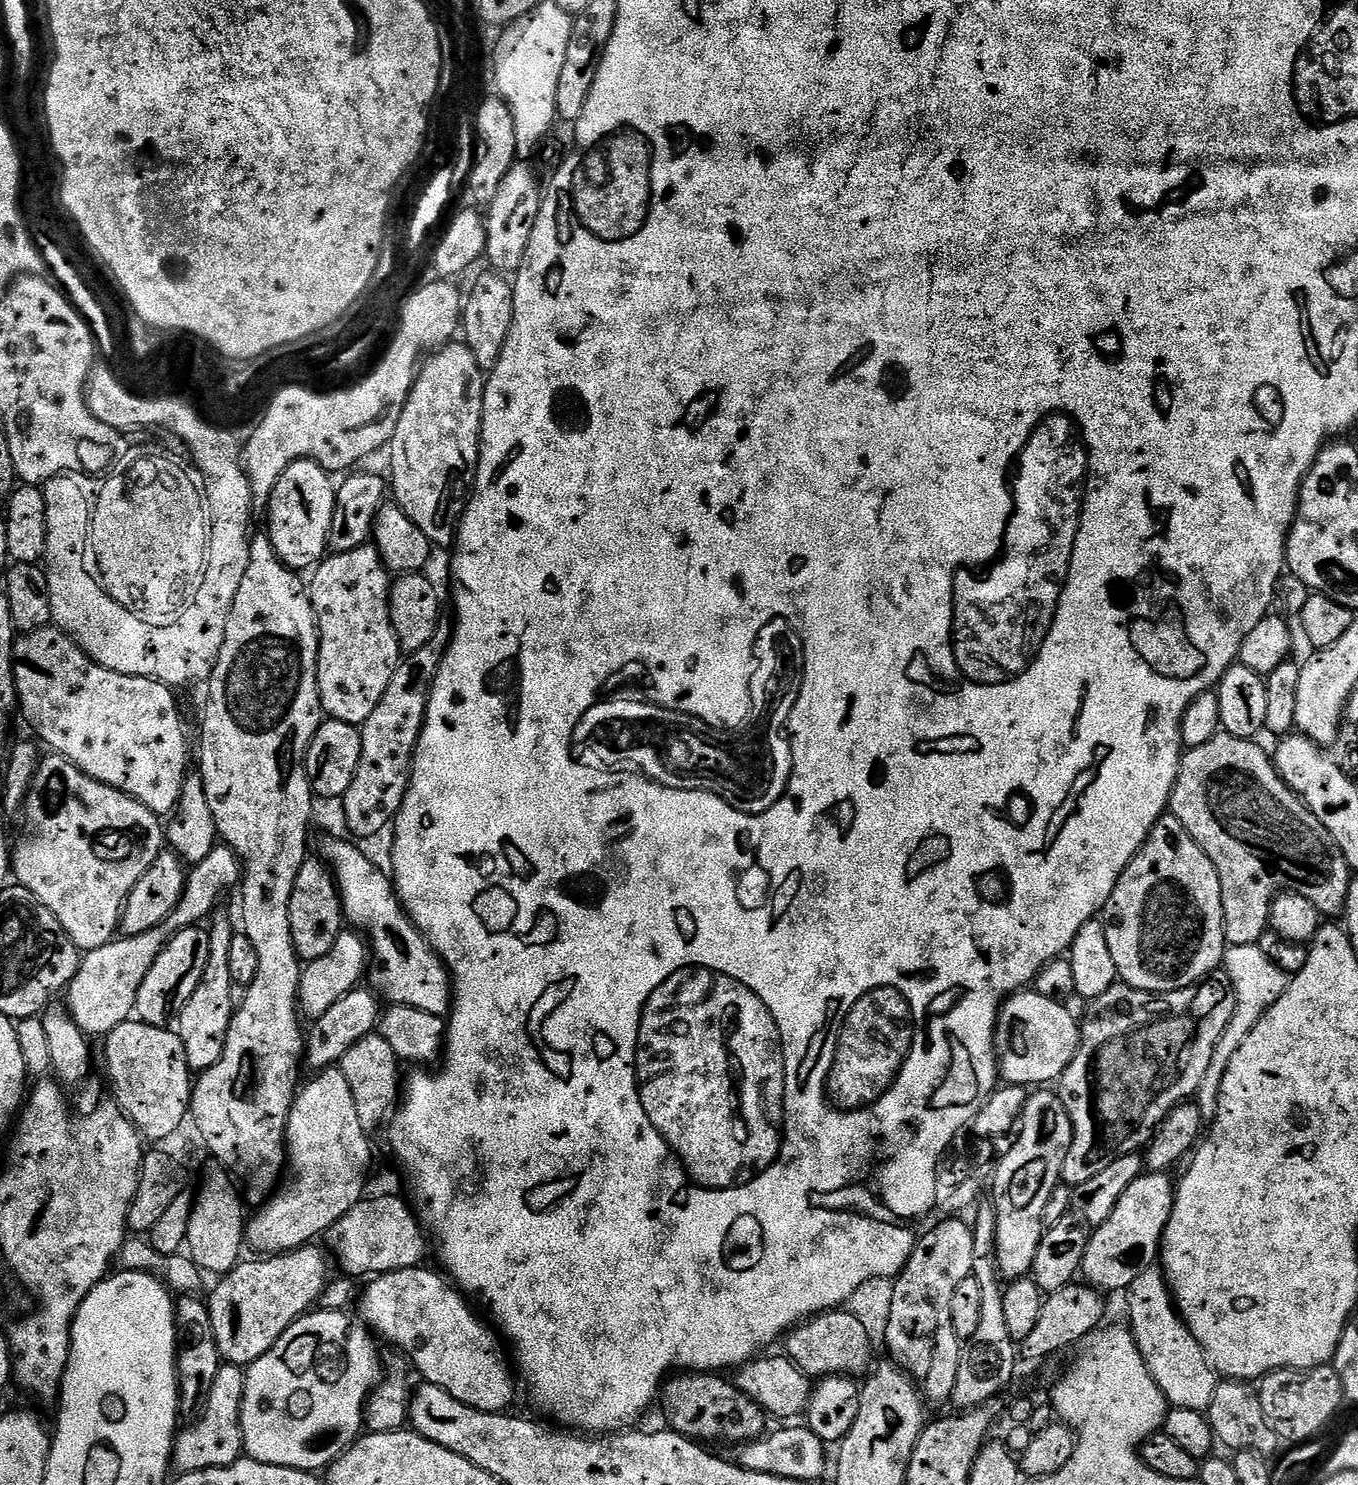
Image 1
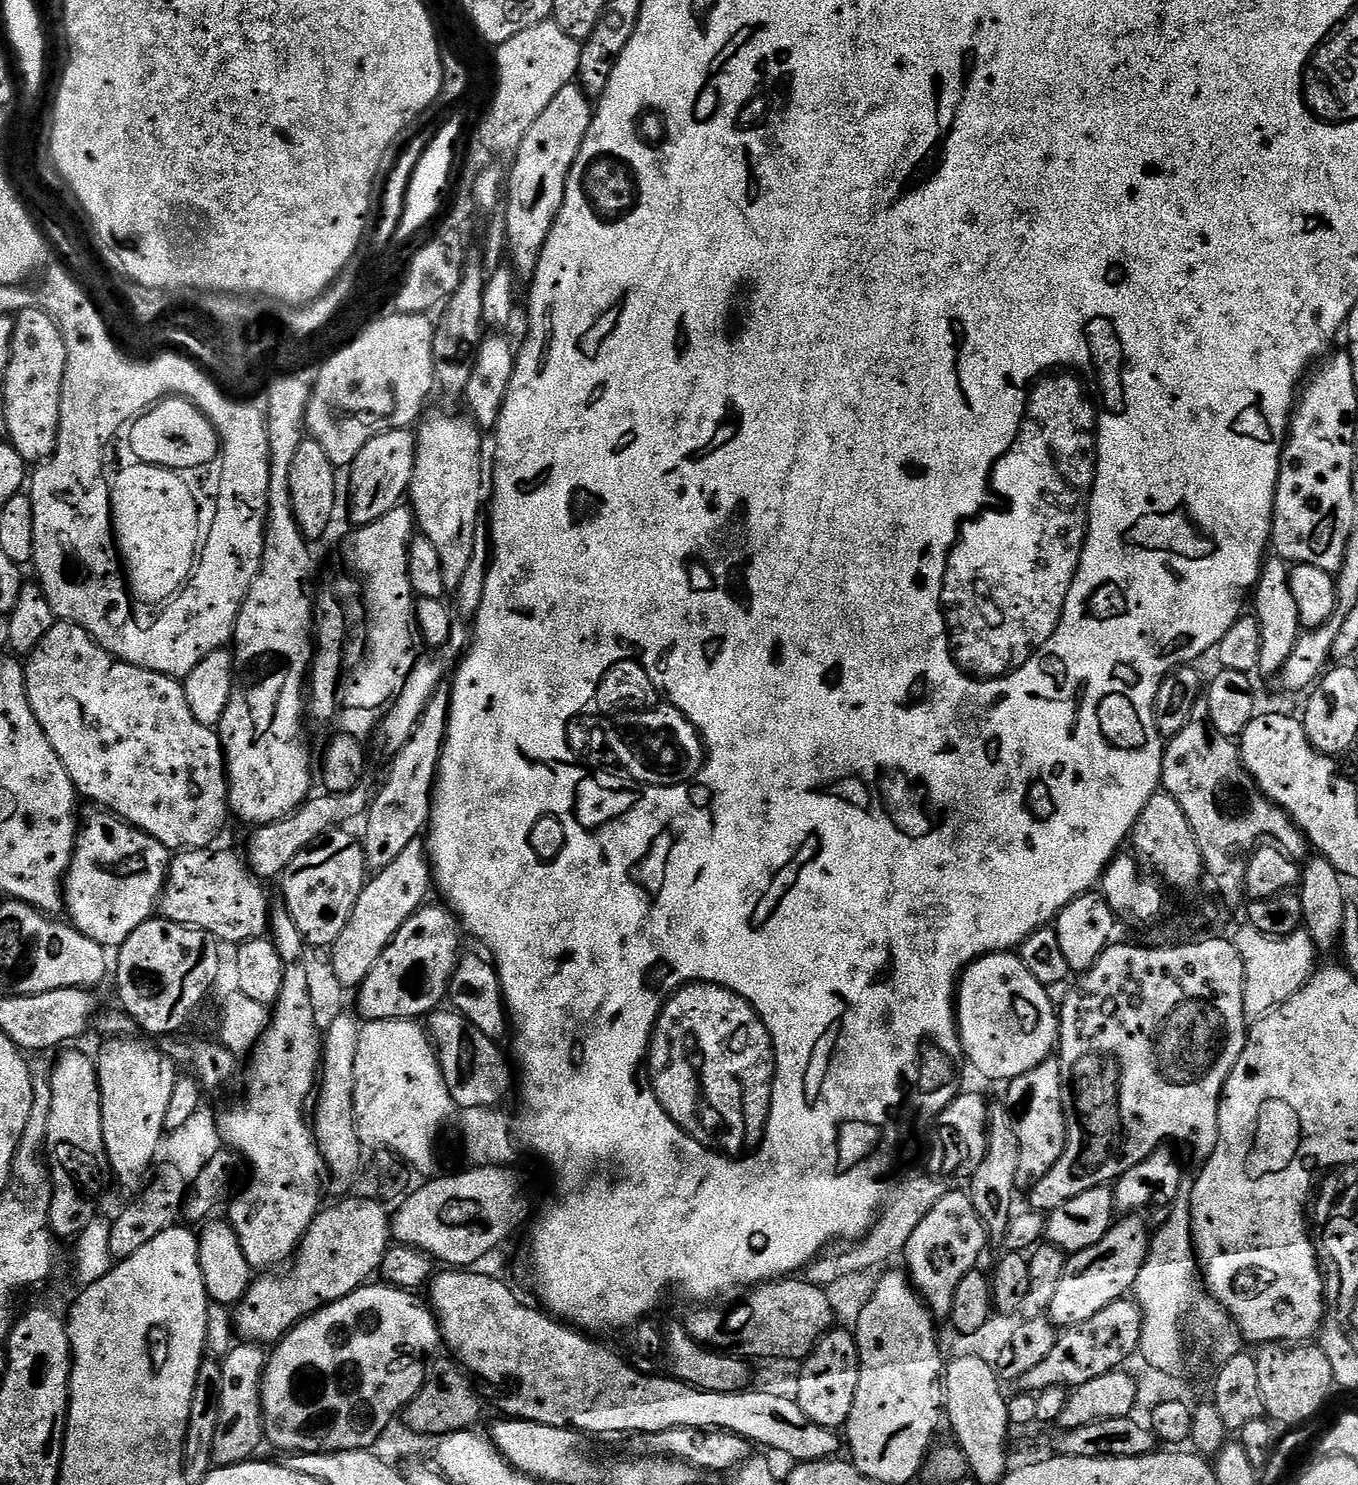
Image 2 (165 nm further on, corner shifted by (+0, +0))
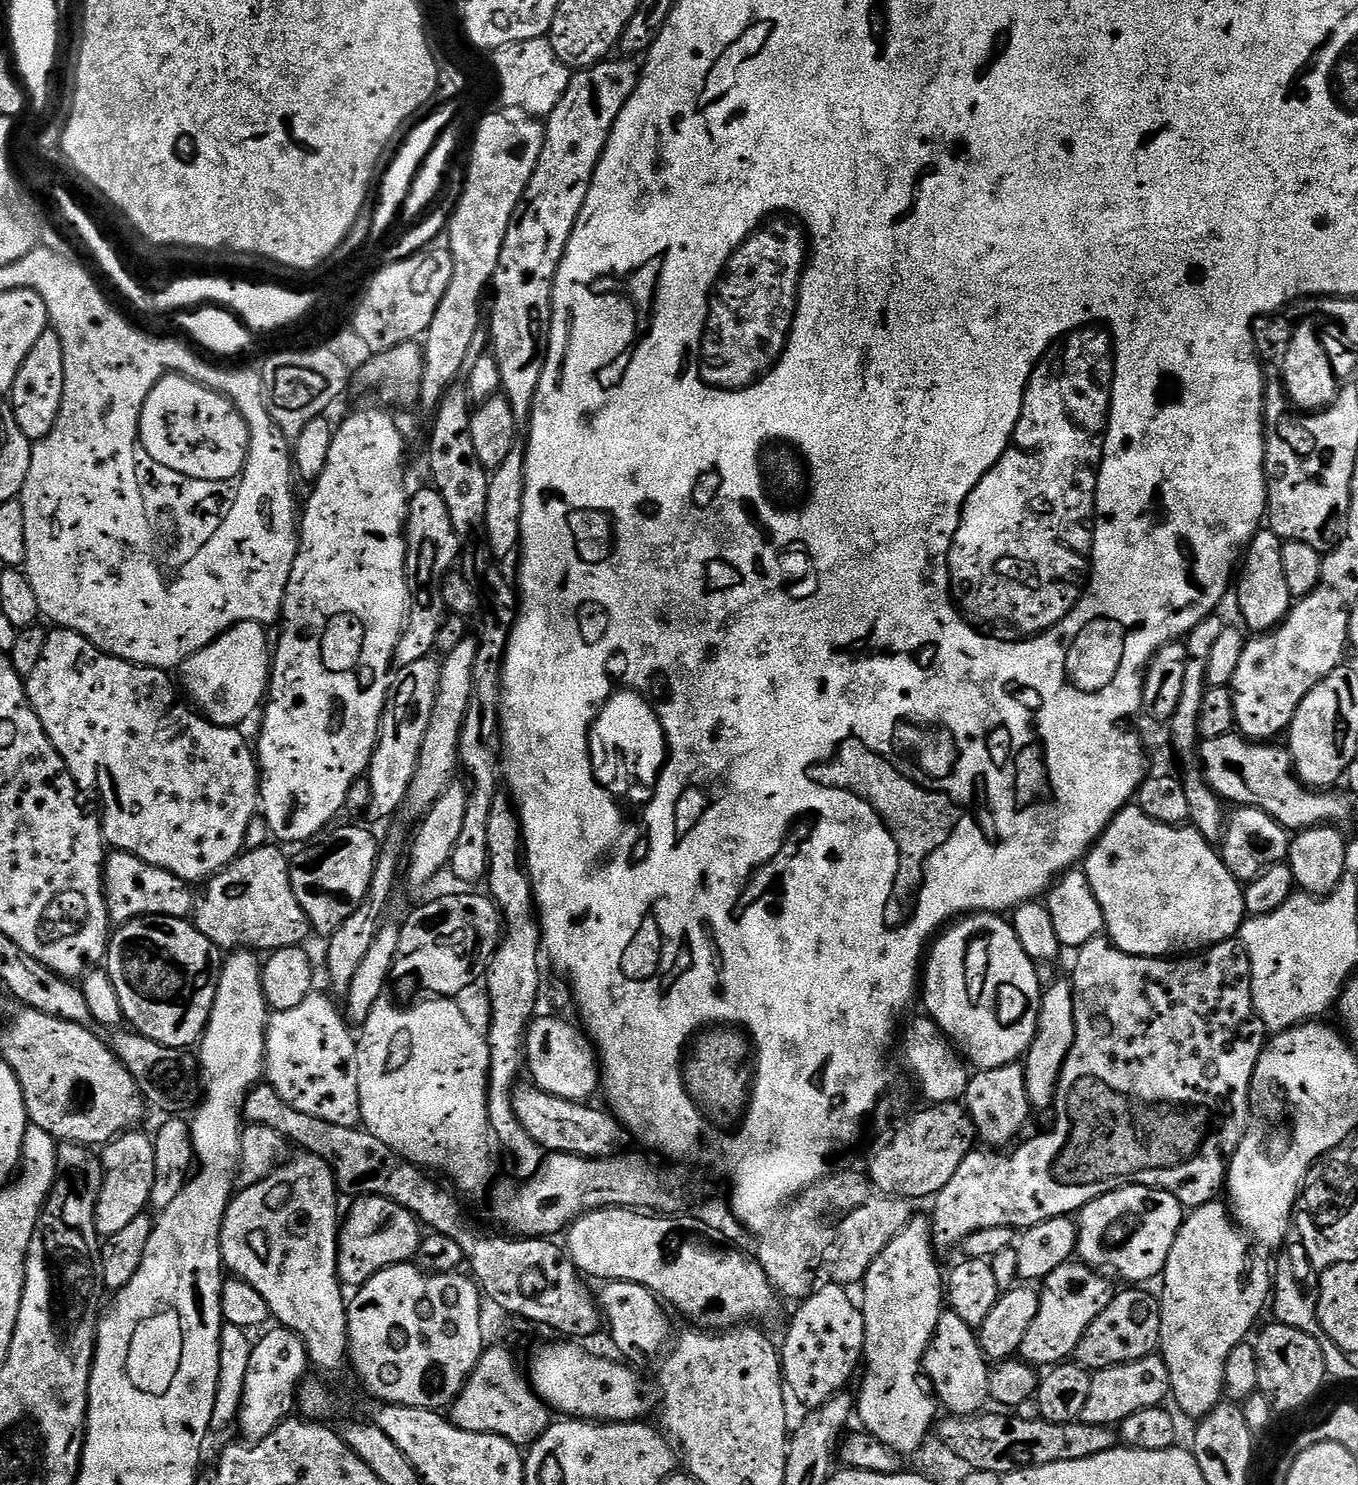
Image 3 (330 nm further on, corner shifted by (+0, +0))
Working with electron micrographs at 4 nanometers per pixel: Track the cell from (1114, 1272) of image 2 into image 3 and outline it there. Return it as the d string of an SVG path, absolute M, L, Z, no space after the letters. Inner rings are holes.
M1083 1262L1063 1264L1050 1273L1039 1289L1038 1316L1030 1330L1026 1330L1026 1338L1022 1338L1019 1359L1033 1366L1065 1363L1075 1353L1078 1342L1082 1342L1082 1334L1086 1334L1090 1322L1113 1302L1114 1287L1107 1278L1103 1271L1089 1268Z

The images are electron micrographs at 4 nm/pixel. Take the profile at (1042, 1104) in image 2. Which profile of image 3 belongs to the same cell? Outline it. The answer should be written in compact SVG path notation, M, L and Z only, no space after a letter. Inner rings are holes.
M1071 979L1056 980L1043 989L1038 1010L1038 1022L1032 1044L1023 1057L1026 1074L1026 1094L1033 1109L1051 1109L1056 1100L1056 1086L1060 1081L1060 1071L1074 1046L1076 1027L1074 1026L1074 994Z

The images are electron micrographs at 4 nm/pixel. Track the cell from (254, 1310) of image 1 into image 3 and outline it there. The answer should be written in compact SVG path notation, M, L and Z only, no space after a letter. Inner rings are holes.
M361 1195L352 1204L352 1209L347 1209L340 1225L338 1237L338 1255L336 1257L336 1267L340 1277L341 1285L359 1286L369 1280L374 1274L378 1274L383 1268L389 1268L391 1264L406 1264L415 1257L416 1251L420 1249L422 1239L422 1225L417 1220L416 1215L402 1206L398 1202L390 1202L381 1196Z

